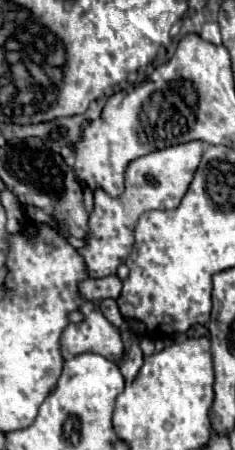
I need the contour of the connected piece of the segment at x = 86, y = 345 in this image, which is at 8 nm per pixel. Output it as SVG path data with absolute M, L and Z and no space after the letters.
M83 302L79 306L79 312L85 316L83 322L79 324L67 324L63 334L61 334L61 354L65 360L83 354L83 352L95 352L101 354L105 358L109 358L111 362L119 362L123 356L123 340L119 334L119 328L115 328L99 310L99 306L95 302Z

